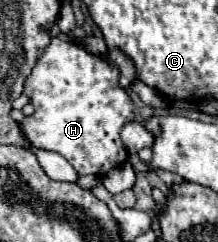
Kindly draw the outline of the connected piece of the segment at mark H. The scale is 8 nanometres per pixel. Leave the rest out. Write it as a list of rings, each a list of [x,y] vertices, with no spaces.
[[[52,37],[44,53],[38,57],[36,67],[24,81],[24,95],[28,95],[36,109],[34,115],[24,117],[22,121],[32,145],[60,153],[78,171],[78,175],[92,173],[96,177],[104,177],[116,165],[122,165],[128,159],[128,151],[120,139],[120,129],[134,119],[134,103],[130,95],[118,85],[118,77],[120,71],[106,63],[104,57],[88,53],[80,43]]]

